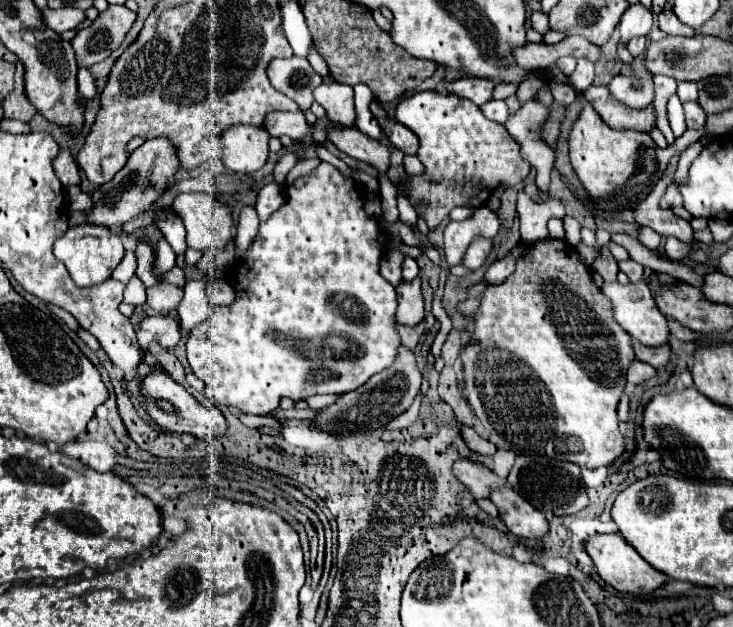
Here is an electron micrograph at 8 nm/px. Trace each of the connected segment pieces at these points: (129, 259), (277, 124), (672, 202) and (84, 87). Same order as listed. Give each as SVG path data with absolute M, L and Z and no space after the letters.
M131 248L131 250L125 252L121 264L113 270L113 278L127 284L131 280L131 276L135 274L135 270L137 270L137 256L135 256L135 250Z
M273 112L265 116L265 130L277 138L289 136L295 142L303 142L303 138L311 134L315 126L305 120L303 112Z
M671 184L671 186L665 190L659 206L661 206L661 208L675 208L675 206L681 206L681 204L683 204L683 202L681 202L681 194L679 194L677 186Z
M81 68L81 72L77 74L77 86L79 86L79 94L83 98L93 98L95 96L95 78L89 74L87 68Z

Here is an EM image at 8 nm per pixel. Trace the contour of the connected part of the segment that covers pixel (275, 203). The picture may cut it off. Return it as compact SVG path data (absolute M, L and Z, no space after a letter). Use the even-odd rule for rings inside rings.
M277 182L265 184L259 190L257 204L255 204L255 210L259 214L259 220L265 222L269 218L269 214L273 214L275 210L279 210L283 206L283 202L285 202L285 186L283 184L277 184Z

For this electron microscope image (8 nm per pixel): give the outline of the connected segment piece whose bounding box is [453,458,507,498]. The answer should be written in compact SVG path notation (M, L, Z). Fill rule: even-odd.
M459 458L453 464L453 474L457 476L457 480L461 484L465 484L469 488L469 492L475 498L487 498L493 488L507 484L505 480L497 478L487 466L483 466L481 462L475 462L471 458Z

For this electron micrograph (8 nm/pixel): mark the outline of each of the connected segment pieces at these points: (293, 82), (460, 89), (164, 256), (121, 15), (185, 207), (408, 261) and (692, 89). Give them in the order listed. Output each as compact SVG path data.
M297 56L273 60L269 64L269 80L279 92L295 100L301 110L311 108L313 90L321 84L321 76L313 72L311 64L305 58Z
M459 78L453 82L445 82L447 92L469 98L477 106L483 106L485 102L493 100L493 88L495 84L489 78Z
M165 238L159 242L157 248L157 264L155 264L155 276L159 280L163 280L163 276L175 266L175 252L169 248L169 244L165 242Z
M109 6L93 20L93 24L71 40L79 66L93 66L105 60L125 38L135 22L135 12L127 6Z
M205 192L181 193L173 202L175 212L181 216L187 228L187 244L189 248L197 250L225 250L235 238L235 222L233 212L227 204L221 204L215 196L211 197Z
M405 256L405 260L403 260L403 280L405 282L411 282L417 274L419 274L417 262L411 256Z
M681 82L677 88L677 96L681 98L681 102L697 100L697 84L695 82Z

